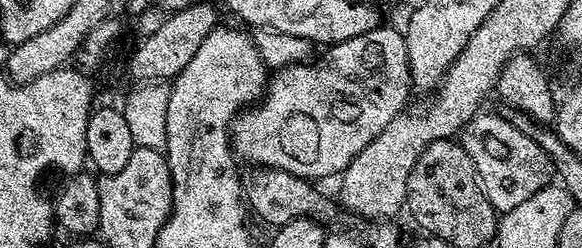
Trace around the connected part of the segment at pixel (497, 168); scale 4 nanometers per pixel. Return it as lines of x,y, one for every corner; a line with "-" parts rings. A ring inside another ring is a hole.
479,112
461,131
460,141
476,168
482,191
499,212
516,208
516,204
528,200
528,196
536,196
536,192
551,185
555,177
550,157
542,151
540,144
536,144
536,140
532,140
532,136
524,136
520,128
512,125
509,117
497,118
494,114

